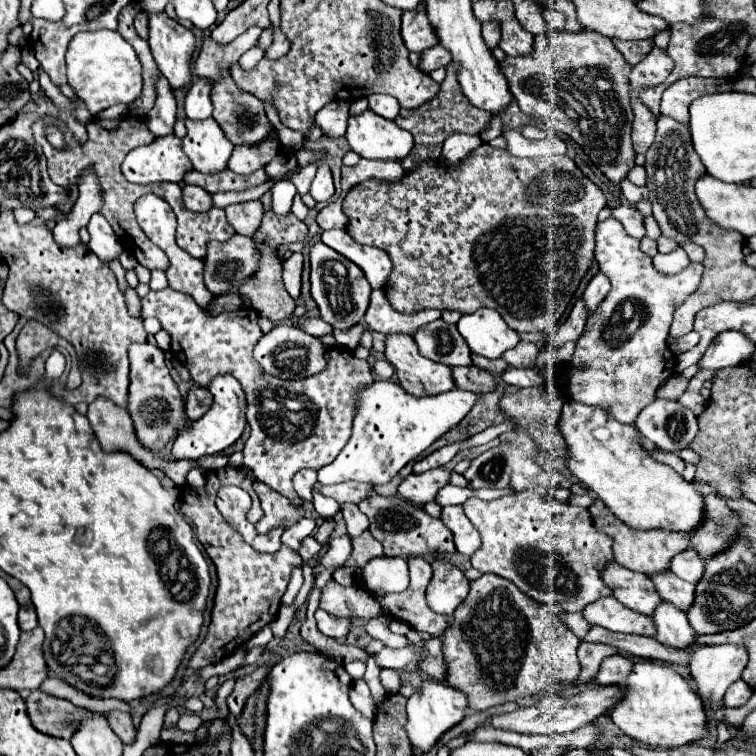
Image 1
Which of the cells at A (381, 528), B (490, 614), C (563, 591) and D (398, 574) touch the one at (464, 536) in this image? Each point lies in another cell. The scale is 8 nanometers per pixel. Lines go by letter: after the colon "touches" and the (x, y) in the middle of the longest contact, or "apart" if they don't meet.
A: touches (449, 532)
B: apart
C: touches (470, 520)
D: apart

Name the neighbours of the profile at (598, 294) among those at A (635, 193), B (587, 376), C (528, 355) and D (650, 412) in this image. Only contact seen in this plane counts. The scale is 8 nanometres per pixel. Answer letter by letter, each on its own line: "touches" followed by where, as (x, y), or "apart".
A: apart
B: touches (607, 292)
C: apart
D: apart

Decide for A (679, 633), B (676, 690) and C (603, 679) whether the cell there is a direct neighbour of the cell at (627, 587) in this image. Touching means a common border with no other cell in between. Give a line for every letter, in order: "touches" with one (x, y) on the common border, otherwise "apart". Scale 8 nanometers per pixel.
A: touches (655, 606)
B: apart
C: apart

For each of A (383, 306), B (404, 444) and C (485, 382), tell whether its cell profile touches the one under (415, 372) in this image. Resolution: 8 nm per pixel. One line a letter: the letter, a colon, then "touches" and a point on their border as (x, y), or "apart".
A: touches (400, 333)
B: touches (421, 396)
C: touches (452, 377)

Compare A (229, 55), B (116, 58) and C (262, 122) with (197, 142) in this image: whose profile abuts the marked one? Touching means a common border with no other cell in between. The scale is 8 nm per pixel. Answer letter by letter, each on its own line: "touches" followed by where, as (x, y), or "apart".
A: apart
B: apart
C: touches (222, 130)

